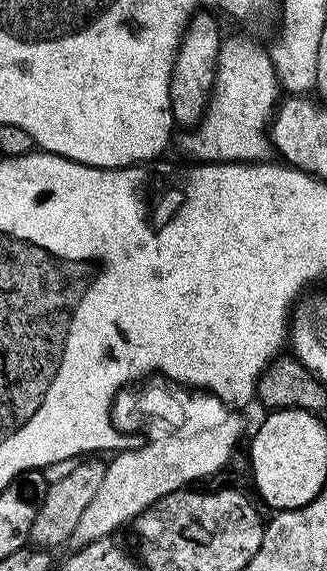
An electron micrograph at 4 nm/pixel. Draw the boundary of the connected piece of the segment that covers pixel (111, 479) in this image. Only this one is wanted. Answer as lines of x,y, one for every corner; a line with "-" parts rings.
194,390
188,398
195,400
190,400
190,406
186,406
186,428
181,433
153,437
146,444
138,448
127,447
109,459
96,495
67,542
71,549
111,537
114,530
133,521
156,500
172,491
185,489
225,466
242,434
241,413
226,407
218,397
206,391

